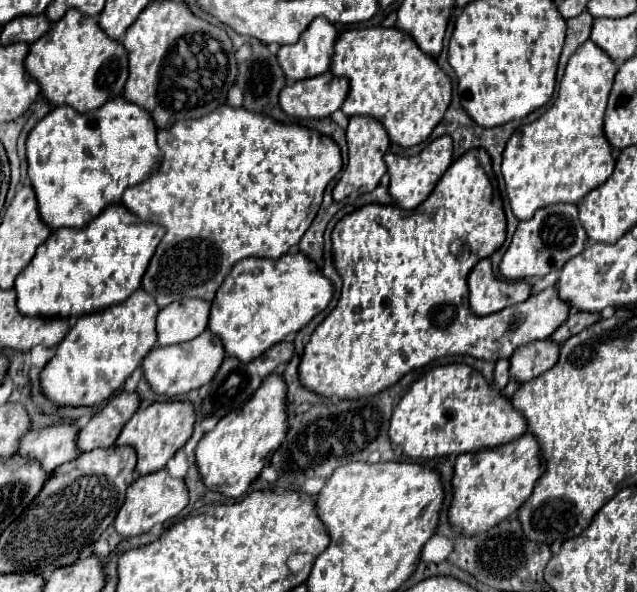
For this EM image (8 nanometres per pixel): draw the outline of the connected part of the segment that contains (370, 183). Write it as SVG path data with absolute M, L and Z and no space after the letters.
M360 115L360 117L350 119L350 123L346 127L346 141L348 141L348 147L350 147L348 149L348 167L342 173L340 181L336 183L336 187L332 191L336 201L342 201L344 197L348 197L354 191L368 193L368 191L376 189L382 175L386 173L384 155L390 147L390 139L388 139L388 133L370 115Z

